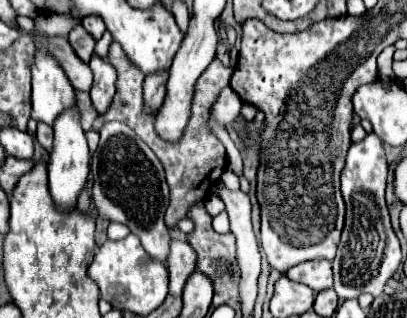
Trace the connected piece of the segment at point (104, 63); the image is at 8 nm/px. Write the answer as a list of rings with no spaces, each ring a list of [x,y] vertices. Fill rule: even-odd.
[[[96,54],[90,60],[90,68],[94,74],[94,84],[90,88],[92,106],[98,114],[106,114],[116,94],[116,70],[110,66],[108,60],[102,60]]]

